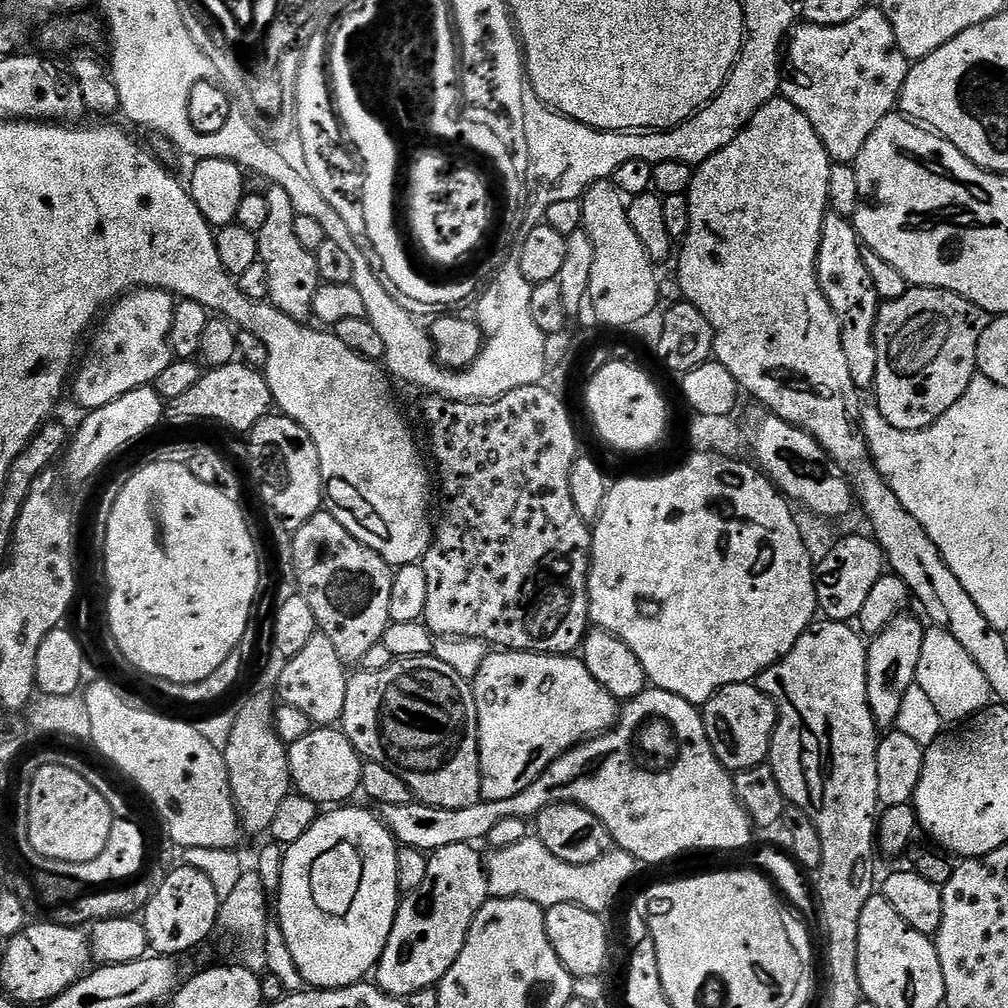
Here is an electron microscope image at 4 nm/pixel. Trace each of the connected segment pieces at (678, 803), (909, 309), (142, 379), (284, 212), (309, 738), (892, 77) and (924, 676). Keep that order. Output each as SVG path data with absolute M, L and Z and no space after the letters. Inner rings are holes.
M651 686L645 688L642 694L638 694L634 699L627 701L619 709L616 723L612 725L609 731L604 732L600 736L594 736L591 740L586 740L583 744L578 744L576 747L571 748L570 751L562 753L538 779L530 782L530 786L526 786L526 790L522 790L522 794L514 794L514 798L484 800L474 806L462 806L462 810L432 808L428 804L419 802L403 804L402 806L381 804L378 808L378 815L380 821L390 830L390 834L395 838L397 845L413 848L425 854L431 854L442 850L442 846L454 846L455 844L479 845L479 840L480 843L487 841L490 834L490 826L494 826L497 822L535 818L546 806L554 806L555 804L577 804L586 810L590 810L590 814L594 814L594 818L598 818L598 822L602 822L602 826L606 826L606 830L612 836L613 845L619 851L633 856L641 865L664 864L667 860L672 860L675 856L682 855L683 852L704 852L707 848L712 852L732 852L735 848L746 847L752 840L752 832L754 833L752 820L736 798L736 791L732 785L732 776L728 769L722 766L722 762L718 762L718 758L706 738L706 726L704 725L701 709L697 705L686 702L686 698L678 698L678 694L670 694L666 690Z
M912 286L906 294L902 294L902 298L881 303L874 334L878 350L874 403L882 418L898 430L922 430L938 422L938 418L942 418L942 414L946 414L946 410L950 410L962 394L966 394L966 386L970 386L978 374L976 355L985 323L985 313L978 306L944 288Z
M139 287L129 292L128 295L121 296L107 309L106 315L95 329L96 337L93 338L88 353L86 353L87 348L83 353L70 384L70 392L76 395L77 402L84 407L84 410L106 406L122 398L122 394L130 394L130 390L135 388L155 385L158 374L162 374L162 370L166 370L166 366L174 359L172 351L168 348L168 339L170 338L170 326L174 322L176 305L177 301L170 292L163 292L160 288Z
M272 184L266 192L267 217L262 230L256 233L256 241L260 247L260 260L268 266L270 290L268 300L282 314L293 316L301 322L312 316L312 303L314 294L320 289L322 283L318 274L318 266L313 252L305 250L298 243L294 234L294 202L290 202L290 194L282 190L282 186Z
M316 726L306 734L306 738L298 738L298 742L287 745L288 761L292 771L292 782L295 791L301 796L310 798L318 806L340 806L351 798L355 792L361 791L360 779L365 761L356 747L346 738L346 734L336 726Z
M879 7L865 8L858 18L850 18L850 22L842 22L842 26L818 26L807 22L801 25L791 33L786 44L786 63L782 68L779 95L806 114L810 126L814 126L814 134L818 134L828 152L829 160L838 164L852 164L858 154L862 154L866 138L878 130L878 122L893 115L899 105L900 91L906 82L910 62L902 50L898 50L894 30Z
M935 626L929 627L924 634L922 655L918 658L916 684L930 698L932 705L938 710L938 714L944 722L950 722L950 720L971 721L973 717L989 707L994 700L990 690L990 682L986 682L986 674L982 674L982 670L978 670L978 662L974 662L974 658L970 658L970 654L966 654L966 650L962 650L960 643L946 630Z

